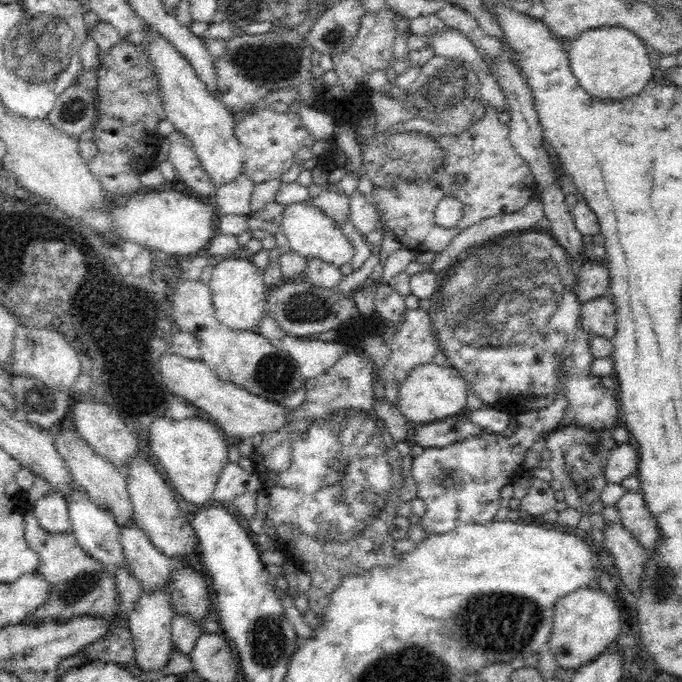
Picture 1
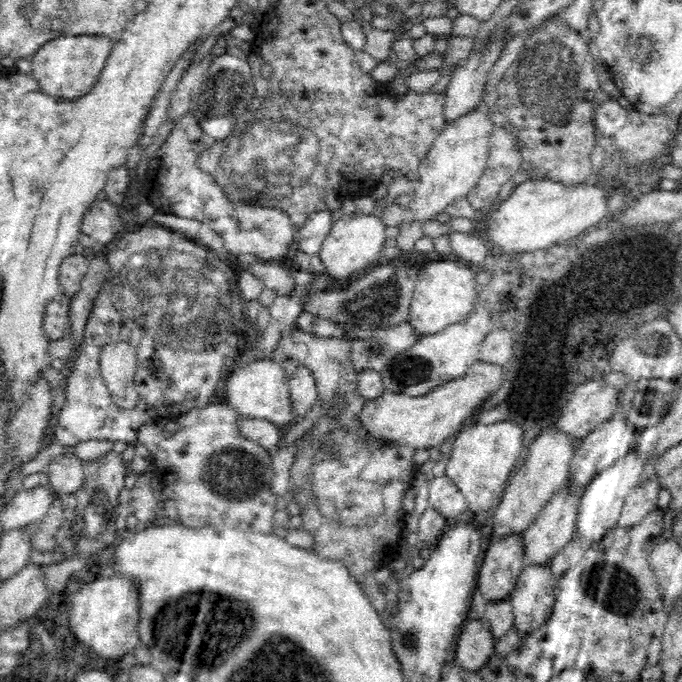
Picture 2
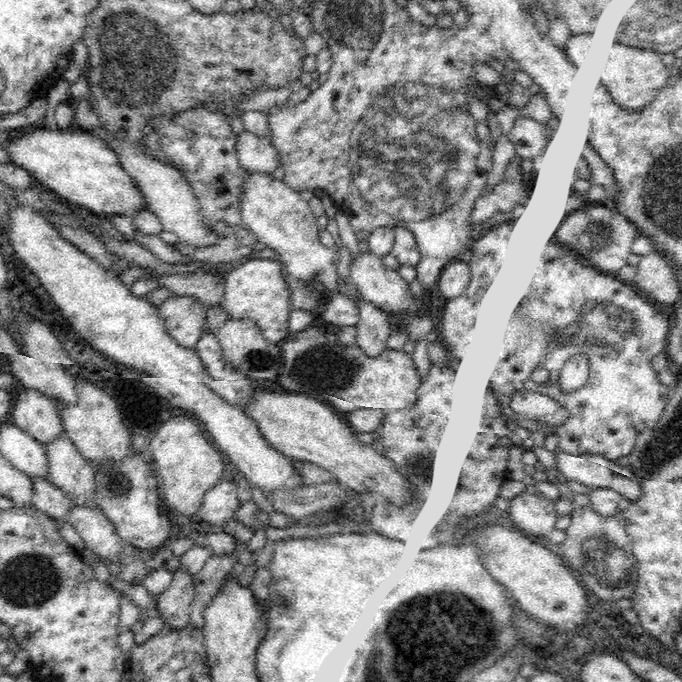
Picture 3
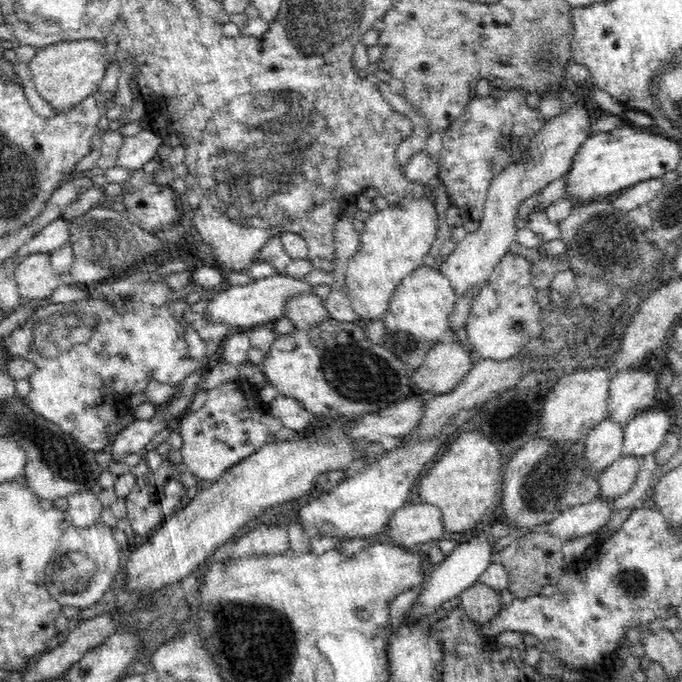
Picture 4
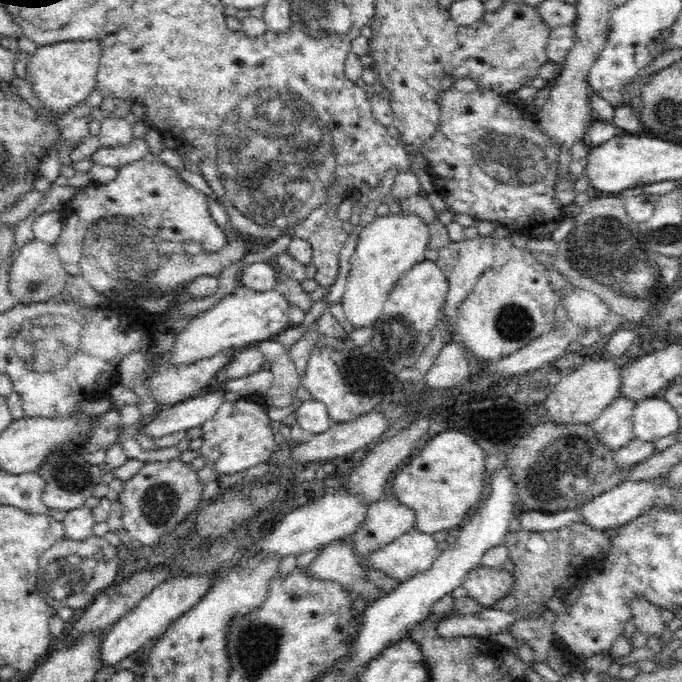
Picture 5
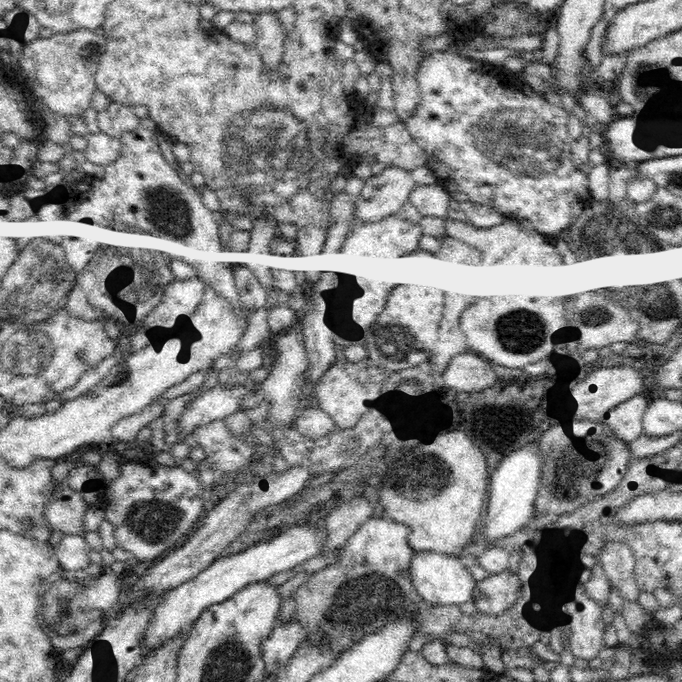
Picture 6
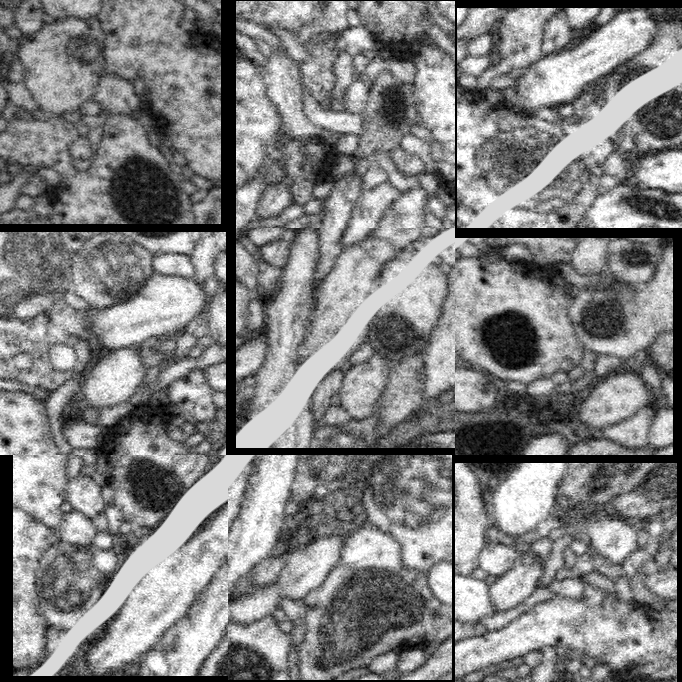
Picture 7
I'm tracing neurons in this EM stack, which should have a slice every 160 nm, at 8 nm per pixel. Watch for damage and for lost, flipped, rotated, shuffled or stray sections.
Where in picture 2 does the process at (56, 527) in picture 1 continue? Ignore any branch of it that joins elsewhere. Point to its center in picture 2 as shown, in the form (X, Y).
(643, 499)

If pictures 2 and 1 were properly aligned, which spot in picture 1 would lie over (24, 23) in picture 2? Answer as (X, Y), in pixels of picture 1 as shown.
(657, 23)

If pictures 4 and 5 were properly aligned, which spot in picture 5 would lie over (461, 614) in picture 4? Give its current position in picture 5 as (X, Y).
(460, 604)

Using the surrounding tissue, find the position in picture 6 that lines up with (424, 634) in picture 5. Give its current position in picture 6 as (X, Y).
(426, 658)

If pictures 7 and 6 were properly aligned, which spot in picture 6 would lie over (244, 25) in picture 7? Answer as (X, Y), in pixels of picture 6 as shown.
(234, 25)

